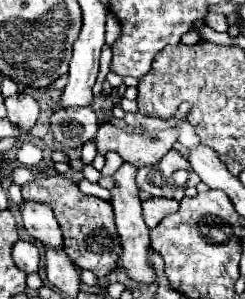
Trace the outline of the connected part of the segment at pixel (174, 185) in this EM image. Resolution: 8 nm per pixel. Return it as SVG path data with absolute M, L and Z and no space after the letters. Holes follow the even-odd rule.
M170 150L158 164L140 168L136 174L136 182L140 190L150 196L180 200L184 196L184 190L188 186L196 186L200 178L194 174L194 170L190 170L190 162L186 162L186 156L182 156L178 150ZM180 170L186 170L188 174L184 184L176 182L176 174Z

